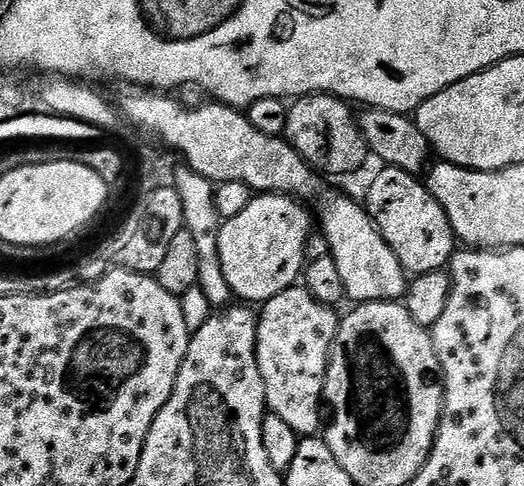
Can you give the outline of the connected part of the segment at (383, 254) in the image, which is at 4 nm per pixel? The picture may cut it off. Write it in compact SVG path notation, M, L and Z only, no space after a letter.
M336 196L328 200L318 212L318 224L326 242L330 242L330 255L338 262L345 297L356 304L369 304L379 300L403 301L410 283L409 273L403 266L382 234L376 229L367 207L348 196Z

